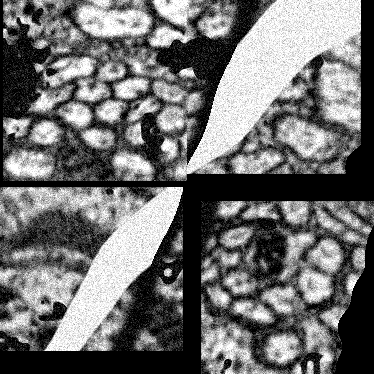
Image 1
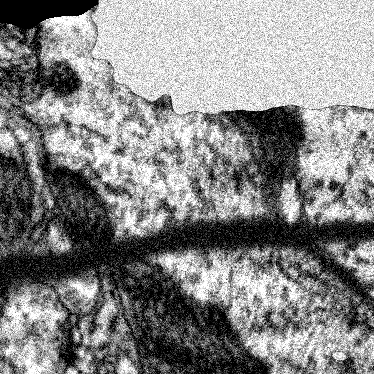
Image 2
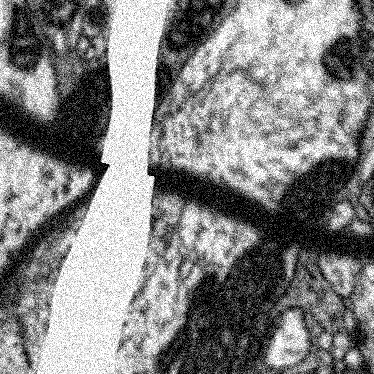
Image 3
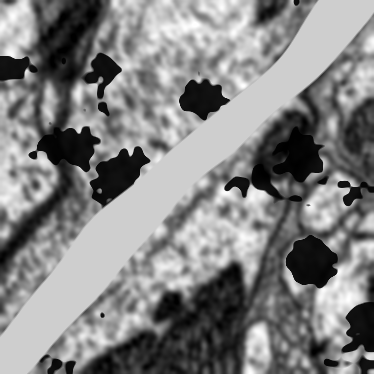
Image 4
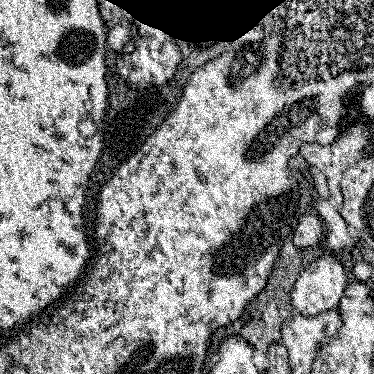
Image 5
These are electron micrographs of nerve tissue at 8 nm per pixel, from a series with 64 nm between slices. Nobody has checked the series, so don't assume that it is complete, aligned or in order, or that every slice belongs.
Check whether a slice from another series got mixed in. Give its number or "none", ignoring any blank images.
1

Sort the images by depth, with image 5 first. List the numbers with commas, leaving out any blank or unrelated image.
5, 4, 3, 2

